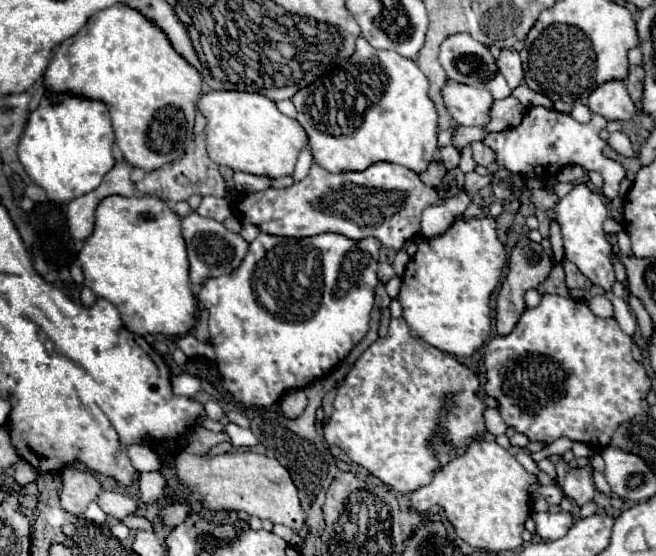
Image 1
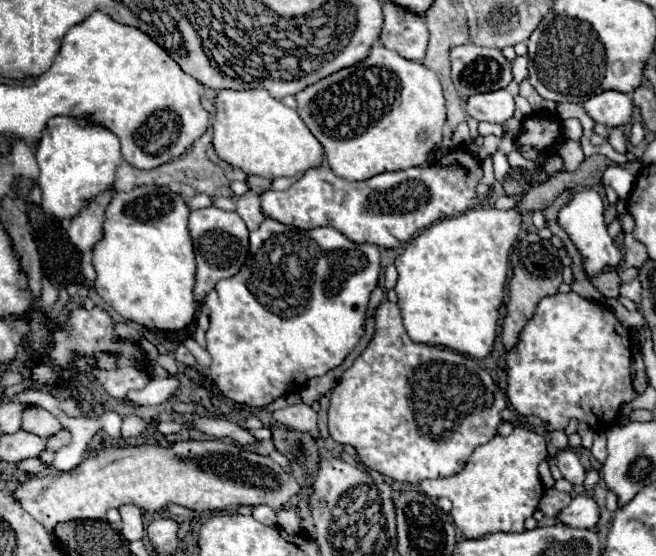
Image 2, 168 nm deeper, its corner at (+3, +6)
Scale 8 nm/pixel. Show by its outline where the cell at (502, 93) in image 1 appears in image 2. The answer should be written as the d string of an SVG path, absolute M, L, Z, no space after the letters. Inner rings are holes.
M516 96L514 98L516 100L516 114L514 114L514 118L518 118L518 120L522 120L522 118L528 118L528 116L532 116L532 108L530 108L530 104L522 98L522 96Z

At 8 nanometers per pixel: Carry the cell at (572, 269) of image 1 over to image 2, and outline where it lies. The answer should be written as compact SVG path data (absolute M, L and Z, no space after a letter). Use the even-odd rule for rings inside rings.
M604 268L602 274L598 278L590 278L590 282L606 296L606 298L618 298L620 296L620 276L616 270L610 270L610 268Z

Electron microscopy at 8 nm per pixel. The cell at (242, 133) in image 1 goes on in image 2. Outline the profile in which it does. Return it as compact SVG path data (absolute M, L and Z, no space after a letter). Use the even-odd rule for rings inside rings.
M222 90L216 98L216 116L214 116L214 150L216 154L234 168L244 170L246 174L262 176L274 180L278 176L302 176L310 168L318 168L326 162L322 144L306 128L296 110L284 106L280 100L272 98L268 90Z

